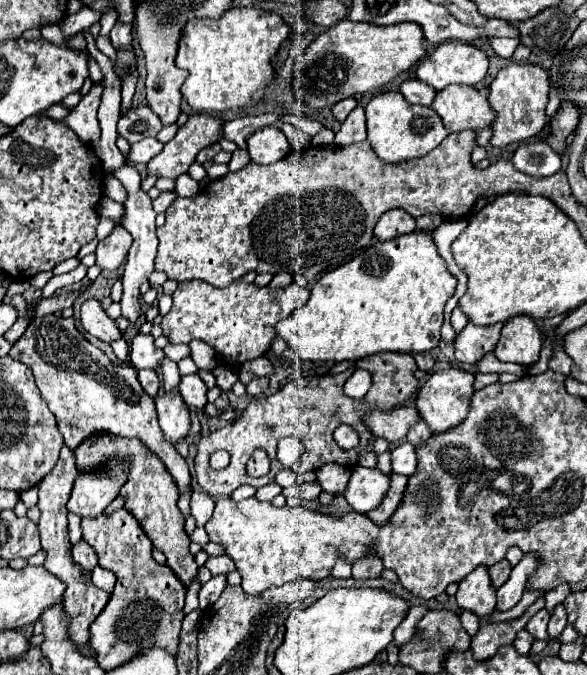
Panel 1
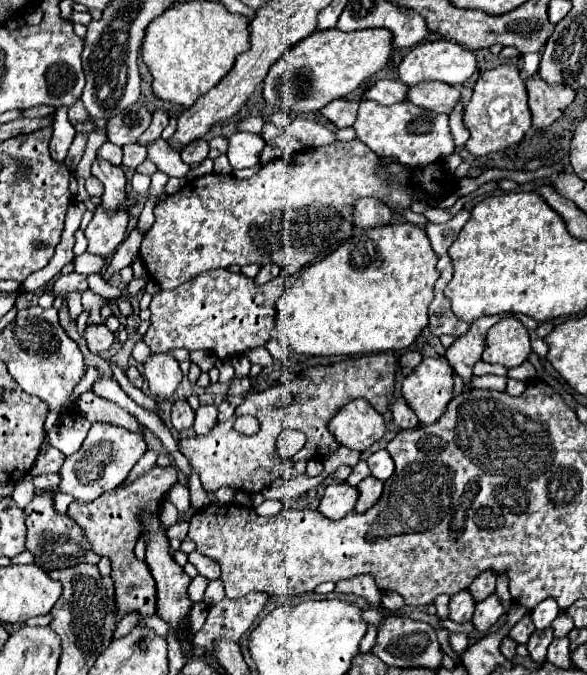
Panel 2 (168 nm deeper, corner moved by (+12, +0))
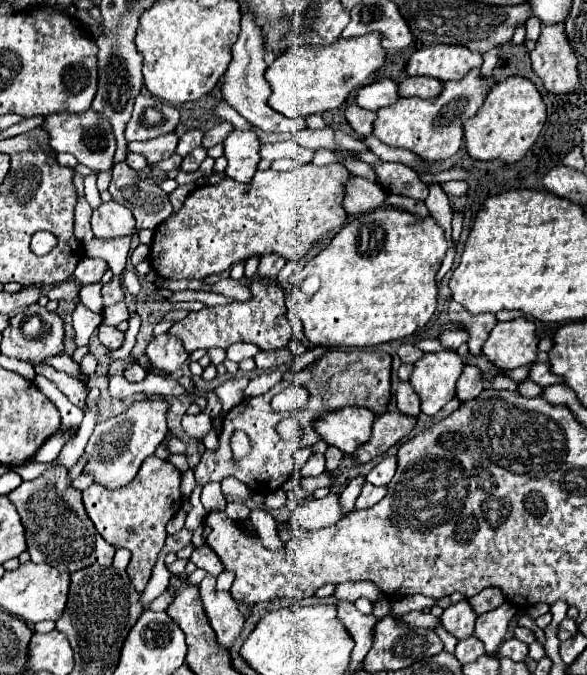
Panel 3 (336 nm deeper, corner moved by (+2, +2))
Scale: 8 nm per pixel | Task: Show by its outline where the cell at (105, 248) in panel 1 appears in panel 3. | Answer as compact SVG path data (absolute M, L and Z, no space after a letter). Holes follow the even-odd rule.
M118 202L100 204L92 214L92 230L100 240L114 240L134 234L134 216Z

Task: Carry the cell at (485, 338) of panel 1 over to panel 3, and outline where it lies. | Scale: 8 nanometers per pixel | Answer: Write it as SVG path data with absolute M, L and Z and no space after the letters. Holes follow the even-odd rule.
M466 364L458 382L456 382L456 396L466 402L466 400L472 400L476 398L484 388L484 380L482 380L482 372L476 368L476 366L470 366Z

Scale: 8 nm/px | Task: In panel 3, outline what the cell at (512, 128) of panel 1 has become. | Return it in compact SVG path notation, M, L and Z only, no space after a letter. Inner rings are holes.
M508 76L494 84L482 104L482 110L464 122L464 146L476 160L502 158L504 162L518 162L536 142L546 122L546 106L536 86L522 76Z

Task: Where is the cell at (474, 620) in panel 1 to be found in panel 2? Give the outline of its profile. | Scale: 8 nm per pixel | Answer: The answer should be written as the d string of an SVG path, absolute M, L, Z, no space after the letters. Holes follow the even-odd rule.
M450 634L448 636L450 638L450 646L452 647L453 651L456 653L456 656L460 658L462 653L467 649L469 646L469 637L465 637L464 634Z

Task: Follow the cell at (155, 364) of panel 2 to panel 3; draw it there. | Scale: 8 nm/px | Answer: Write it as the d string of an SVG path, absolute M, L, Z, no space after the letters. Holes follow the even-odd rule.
M162 334L154 338L146 348L146 356L150 364L166 372L166 376L178 374L182 364L188 360L188 352L184 350L182 342L170 334Z

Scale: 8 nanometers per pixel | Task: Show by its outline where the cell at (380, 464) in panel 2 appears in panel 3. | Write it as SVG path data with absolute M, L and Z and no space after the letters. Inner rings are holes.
M386 456L382 462L378 462L370 470L370 474L366 476L366 480L372 482L372 484L376 484L376 486L384 486L384 484L388 484L392 480L394 472L396 472L396 456Z

